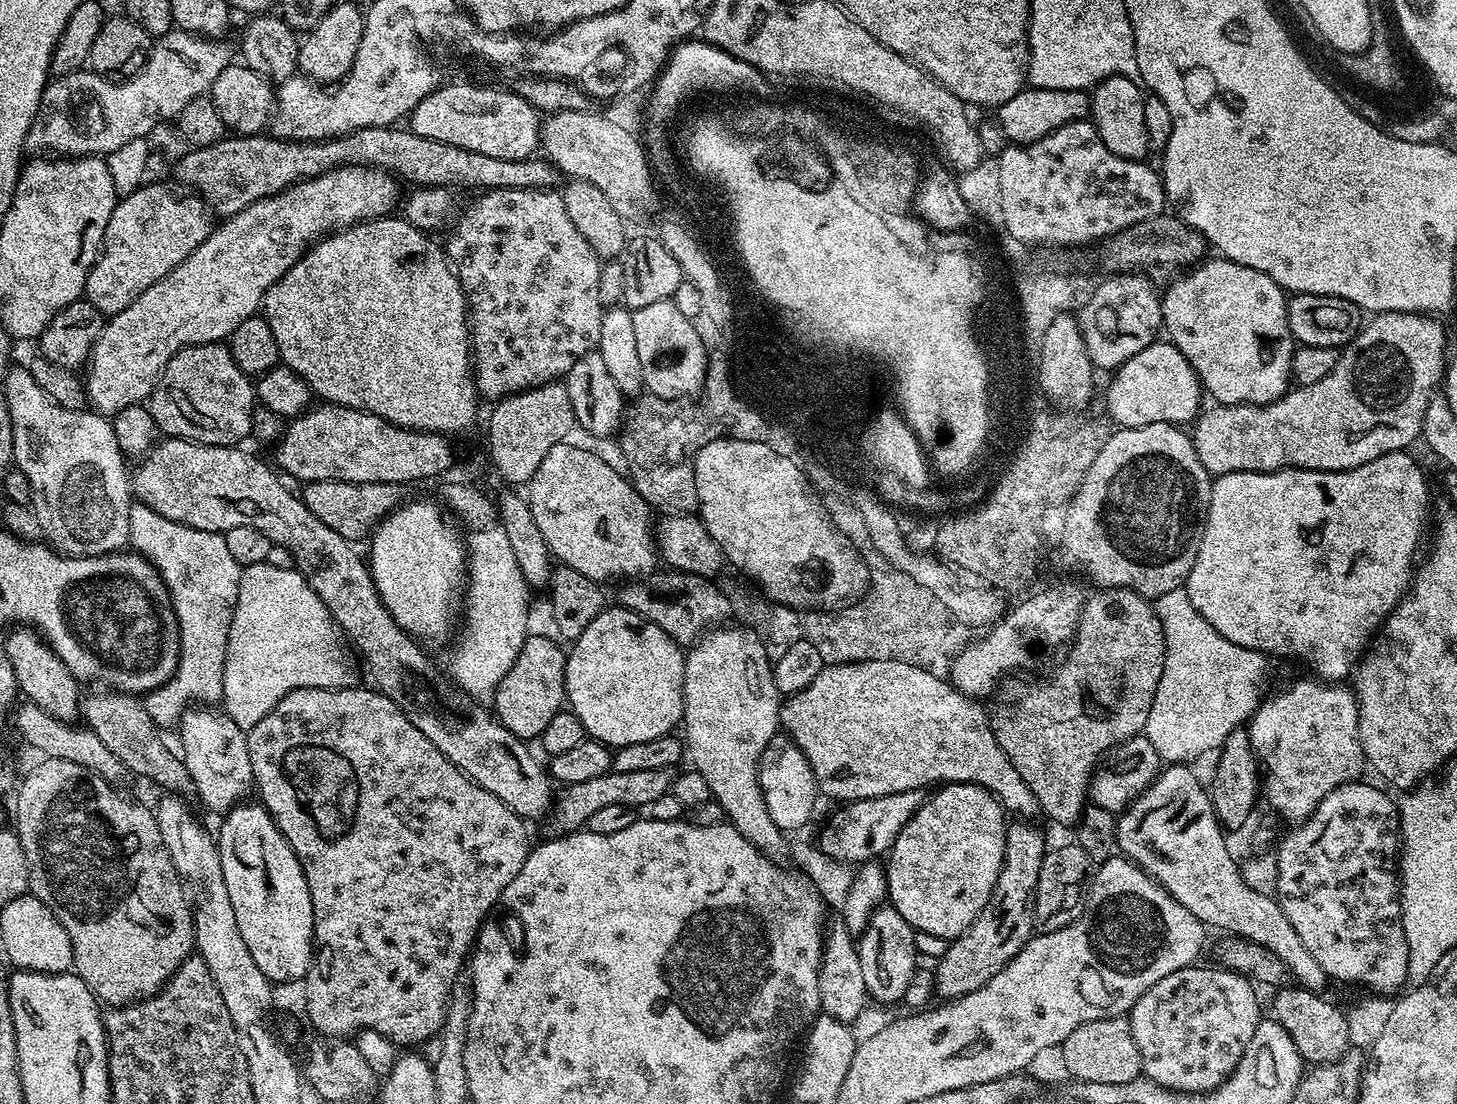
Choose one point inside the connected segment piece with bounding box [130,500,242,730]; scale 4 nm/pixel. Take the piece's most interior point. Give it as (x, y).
(202, 577)

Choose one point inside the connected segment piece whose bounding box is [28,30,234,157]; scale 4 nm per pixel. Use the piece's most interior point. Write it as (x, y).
(83, 113)

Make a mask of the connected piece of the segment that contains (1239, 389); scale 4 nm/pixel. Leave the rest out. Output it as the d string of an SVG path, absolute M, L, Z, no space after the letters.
M1215 258L1216 260L1208 260L1201 268L1196 268L1193 272L1185 271L1179 278L1173 279L1167 285L1168 288L1162 292L1162 328L1166 333L1167 339L1175 344L1177 350L1184 355L1196 372L1197 378L1200 380L1203 391L1213 396L1217 405L1221 404L1273 404L1279 400L1281 396L1289 391L1290 381L1293 379L1292 374L1292 357L1296 352L1298 345L1292 338L1292 331L1288 325L1288 301L1283 288L1276 284L1266 274L1262 274L1253 268L1247 268L1241 264L1236 264L1233 260L1225 260L1223 258Z

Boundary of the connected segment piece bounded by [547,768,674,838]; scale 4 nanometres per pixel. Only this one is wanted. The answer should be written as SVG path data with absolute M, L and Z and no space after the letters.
M667 768L662 770L630 770L629 772L611 771L598 778L590 778L586 782L561 787L554 803L551 805L550 815L547 817L547 820L549 819L547 835L555 838L567 836L570 832L581 831L587 825L590 814L602 810L602 806L618 806L621 804L633 810L643 809L646 804L668 794L673 779L673 773Z

